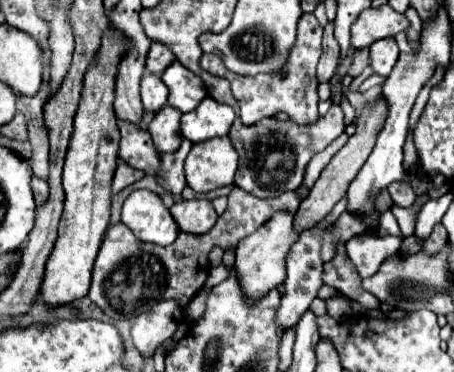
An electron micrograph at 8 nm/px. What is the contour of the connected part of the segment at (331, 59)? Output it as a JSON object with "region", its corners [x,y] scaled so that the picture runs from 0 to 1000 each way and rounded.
{"region":[[[720,59],[709,102],[709,145],[698,175],[700,220],[729,215],[729,204],[738,199],[738,183],[742,183],[742,161],[747,161],[747,118],[733,97],[733,59]]]}

